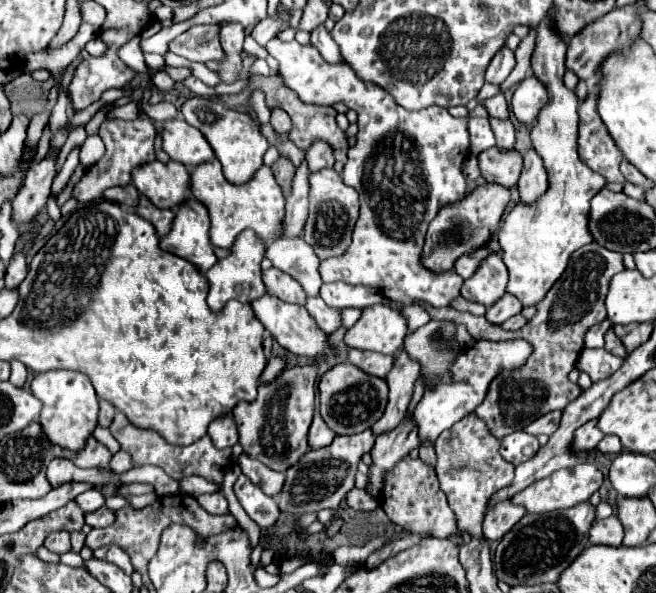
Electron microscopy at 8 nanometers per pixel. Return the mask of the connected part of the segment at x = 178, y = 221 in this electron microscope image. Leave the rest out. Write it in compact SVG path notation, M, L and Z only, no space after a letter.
M190 196L176 208L174 224L160 240L160 248L192 262L200 272L206 272L216 262L208 240L208 228L210 220L206 206Z

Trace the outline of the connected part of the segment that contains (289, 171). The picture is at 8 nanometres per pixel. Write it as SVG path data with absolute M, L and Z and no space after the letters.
M278 158L278 162L272 164L272 172L274 172L274 178L278 180L278 186L282 188L282 192L288 194L292 188L292 178L294 178L292 162L288 158Z

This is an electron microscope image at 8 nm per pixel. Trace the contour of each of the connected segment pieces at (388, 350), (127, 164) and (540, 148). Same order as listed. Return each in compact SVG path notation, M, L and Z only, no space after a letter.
M374 304L362 308L358 322L346 330L344 342L350 348L380 354L396 354L406 336L406 318L392 306Z
M138 116L136 120L122 120L122 118L104 120L100 126L100 138L104 140L106 146L104 156L86 170L86 174L78 180L78 184L72 190L72 196L82 204L98 200L106 188L130 184L130 172L134 166L156 160L156 150L154 150L156 126L148 116Z
M552 10L536 32L536 48L532 52L530 70L540 78L548 90L548 104L540 110L536 126L532 128L532 148L542 156L548 172L548 190L534 202L516 202L508 208L498 230L502 246L502 260L508 266L508 292L518 296L524 306L536 306L550 286L562 276L570 254L592 242L588 230L590 200L608 182L590 170L578 156L578 98L562 82L566 70L566 40L552 30Z

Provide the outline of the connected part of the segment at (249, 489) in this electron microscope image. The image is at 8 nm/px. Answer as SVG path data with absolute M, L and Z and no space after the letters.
M244 474L236 480L234 494L236 494L238 502L242 504L242 508L246 510L246 514L260 528L270 528L270 526L274 526L278 522L280 508L278 508L276 500L270 498L270 496L266 496L256 484L252 484L250 480L246 480Z

